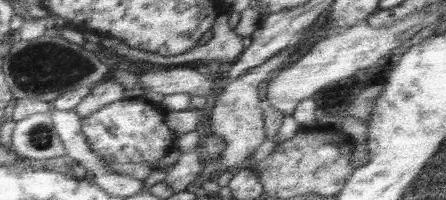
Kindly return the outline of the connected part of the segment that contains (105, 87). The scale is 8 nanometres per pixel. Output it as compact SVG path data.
M116 80L103 81L90 88L88 95L74 107L80 118L87 118L94 111L113 101L123 100L124 91L129 88Z

